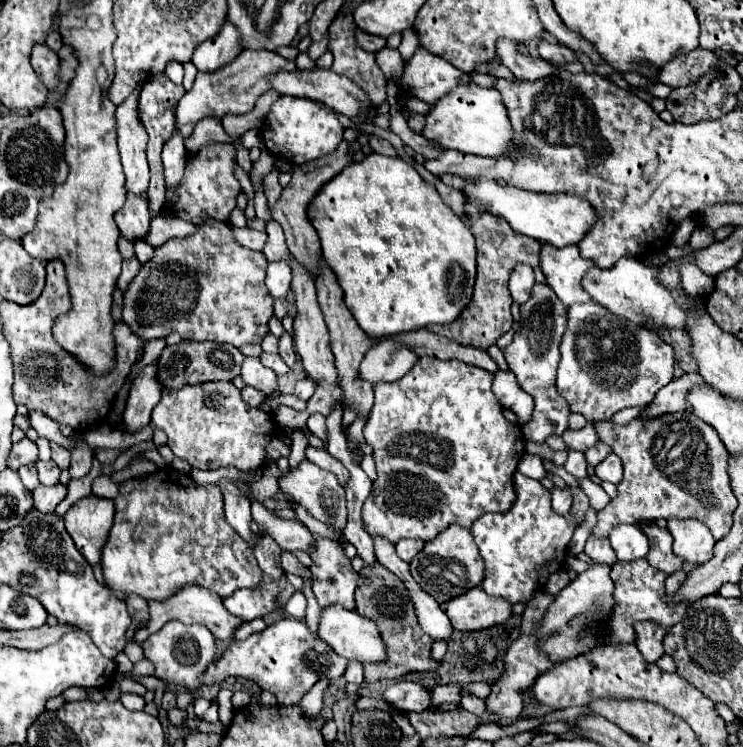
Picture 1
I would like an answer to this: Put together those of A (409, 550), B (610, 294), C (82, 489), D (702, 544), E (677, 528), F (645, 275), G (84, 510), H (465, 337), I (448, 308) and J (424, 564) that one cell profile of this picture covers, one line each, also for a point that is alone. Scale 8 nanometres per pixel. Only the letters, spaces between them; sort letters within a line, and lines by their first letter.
A
B F
C
D E
G
H
I
J

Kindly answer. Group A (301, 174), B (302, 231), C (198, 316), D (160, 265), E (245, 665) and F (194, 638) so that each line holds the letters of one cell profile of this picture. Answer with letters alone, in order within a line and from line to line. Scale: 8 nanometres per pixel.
A B
C D
E
F

